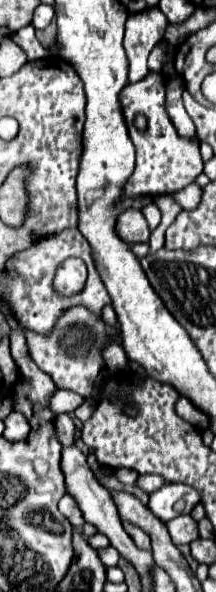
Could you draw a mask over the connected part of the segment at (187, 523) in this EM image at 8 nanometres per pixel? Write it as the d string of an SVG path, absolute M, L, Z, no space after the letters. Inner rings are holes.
M178 516L176 520L166 522L166 526L168 526L168 532L170 532L172 542L174 542L176 546L180 546L180 544L190 544L192 540L200 538L200 534L198 534L198 524L196 524L196 520L194 520L192 516Z

